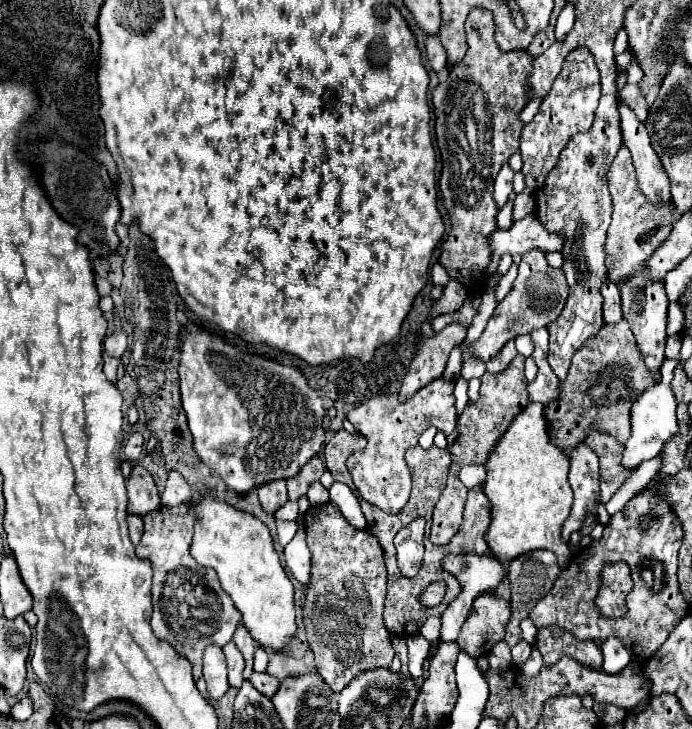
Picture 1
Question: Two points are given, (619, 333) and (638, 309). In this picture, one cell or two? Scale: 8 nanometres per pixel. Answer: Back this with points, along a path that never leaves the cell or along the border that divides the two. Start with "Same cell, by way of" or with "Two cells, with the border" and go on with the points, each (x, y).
Two cells, with the border (624, 318), (626, 322), (629, 322), (630, 330), (637, 340), (638, 350), (641, 350), (647, 369), (657, 379)

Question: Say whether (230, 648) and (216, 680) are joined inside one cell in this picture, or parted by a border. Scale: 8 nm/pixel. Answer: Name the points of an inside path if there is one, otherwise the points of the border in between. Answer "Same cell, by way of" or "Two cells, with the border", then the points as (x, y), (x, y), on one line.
Two cells, with the border (222, 648), (223, 653), (226, 657), (226, 666), (228, 669), (228, 682), (230, 687)

